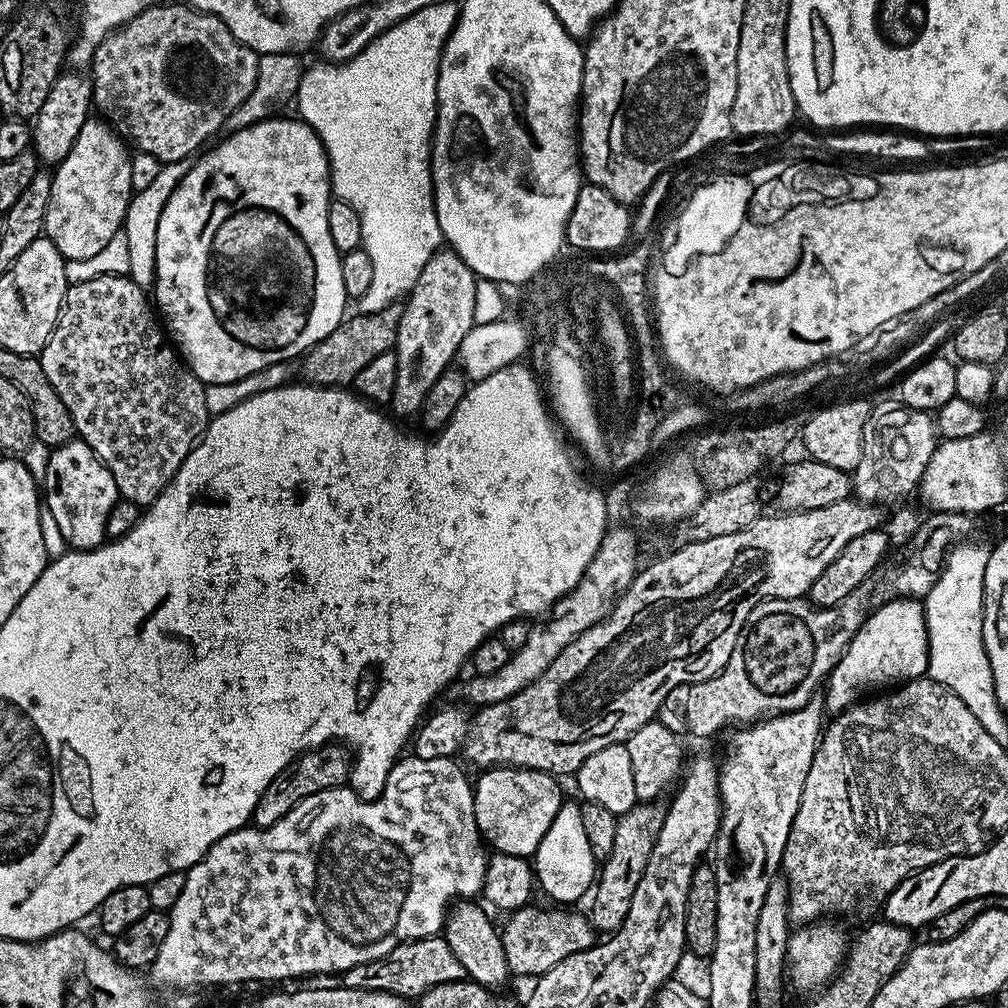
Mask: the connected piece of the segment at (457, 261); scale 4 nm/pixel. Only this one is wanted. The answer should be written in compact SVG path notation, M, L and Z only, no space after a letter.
M451 250L435 252L422 266L418 282L414 282L411 292L403 301L402 318L398 322L398 338L395 353L398 358L398 374L394 378L394 392L390 401L391 415L415 417L422 402L426 402L426 393L445 371L457 359L462 338L474 320L474 294L477 275L466 266L459 254Z

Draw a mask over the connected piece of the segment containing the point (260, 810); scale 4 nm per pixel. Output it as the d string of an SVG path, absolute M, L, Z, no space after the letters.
M329 742L320 748L310 748L293 758L283 770L266 786L262 798L258 798L252 820L257 828L274 826L296 804L300 804L310 794L318 794L327 788L342 788L349 783L354 772L354 760L349 749L340 742Z

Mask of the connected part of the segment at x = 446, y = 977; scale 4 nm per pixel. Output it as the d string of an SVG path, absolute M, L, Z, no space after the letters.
M440 934L427 936L421 940L407 940L404 944L394 946L390 954L374 958L374 962L350 966L350 970L342 973L343 987L354 990L378 990L405 998L418 998L434 986L463 979L465 974L462 962L454 958L454 950L450 950L450 946Z

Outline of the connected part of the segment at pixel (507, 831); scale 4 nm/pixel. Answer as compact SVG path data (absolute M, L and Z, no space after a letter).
M507 766L490 768L479 775L474 780L474 818L481 837L495 851L535 857L546 830L550 830L550 822L554 822L554 814L560 809L561 781L549 772Z

